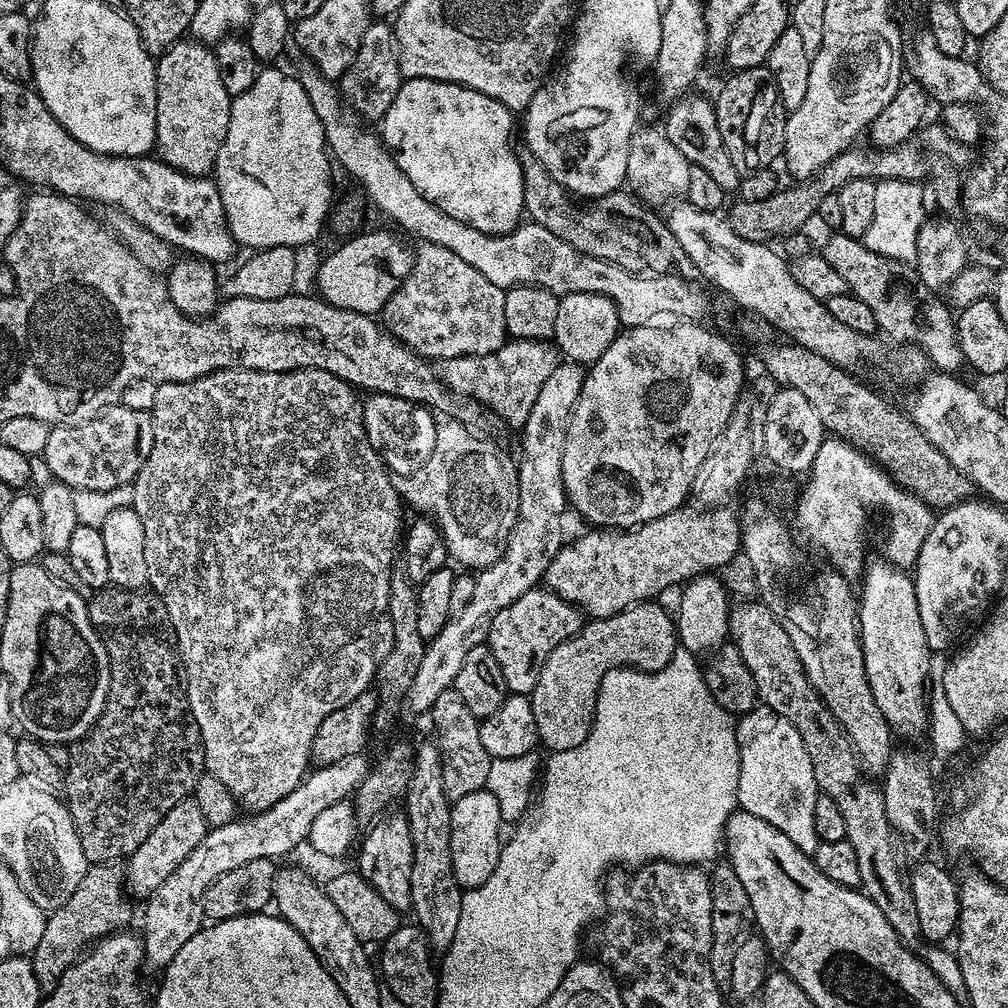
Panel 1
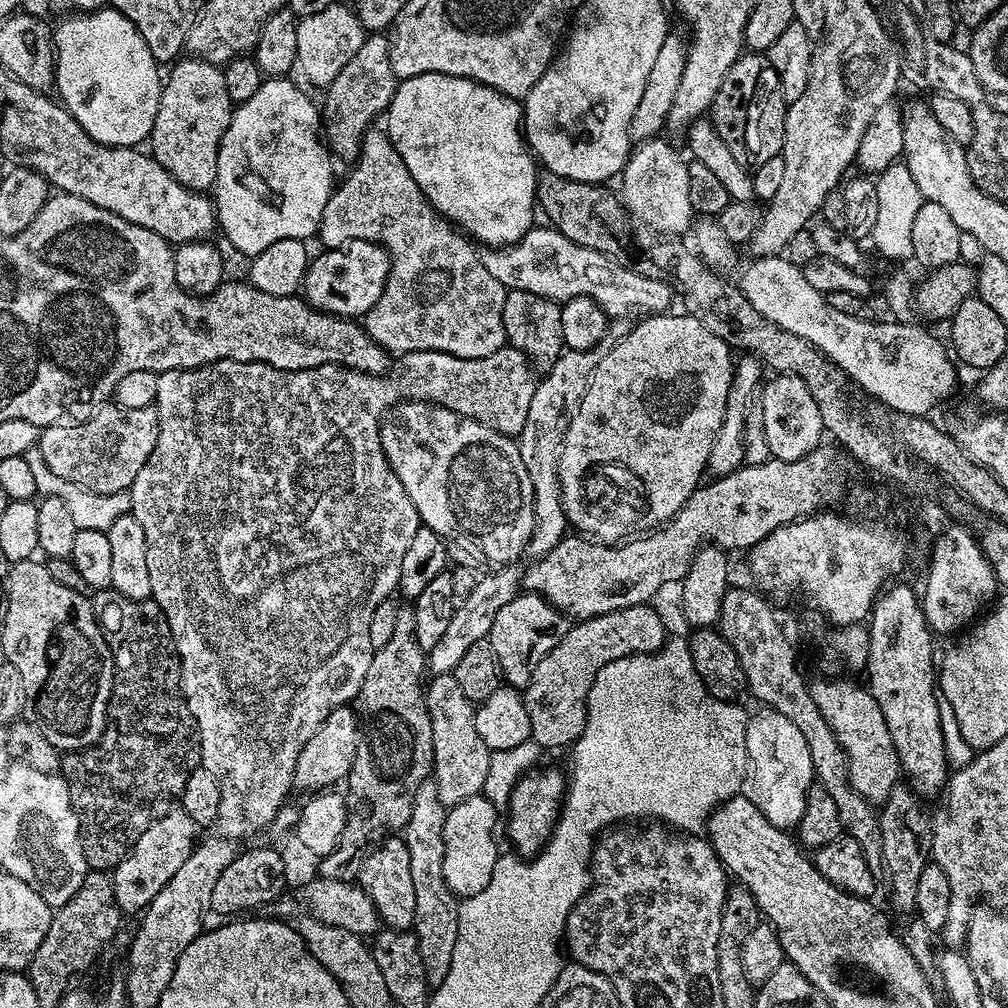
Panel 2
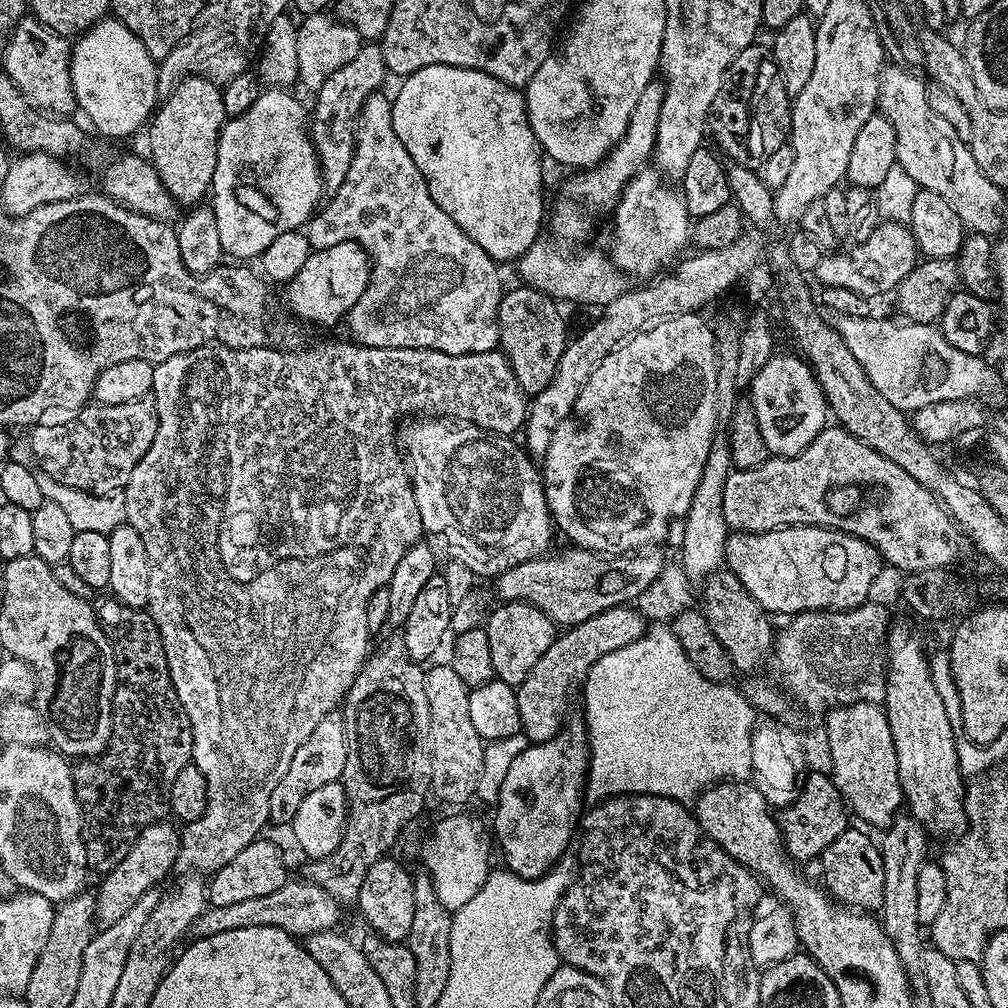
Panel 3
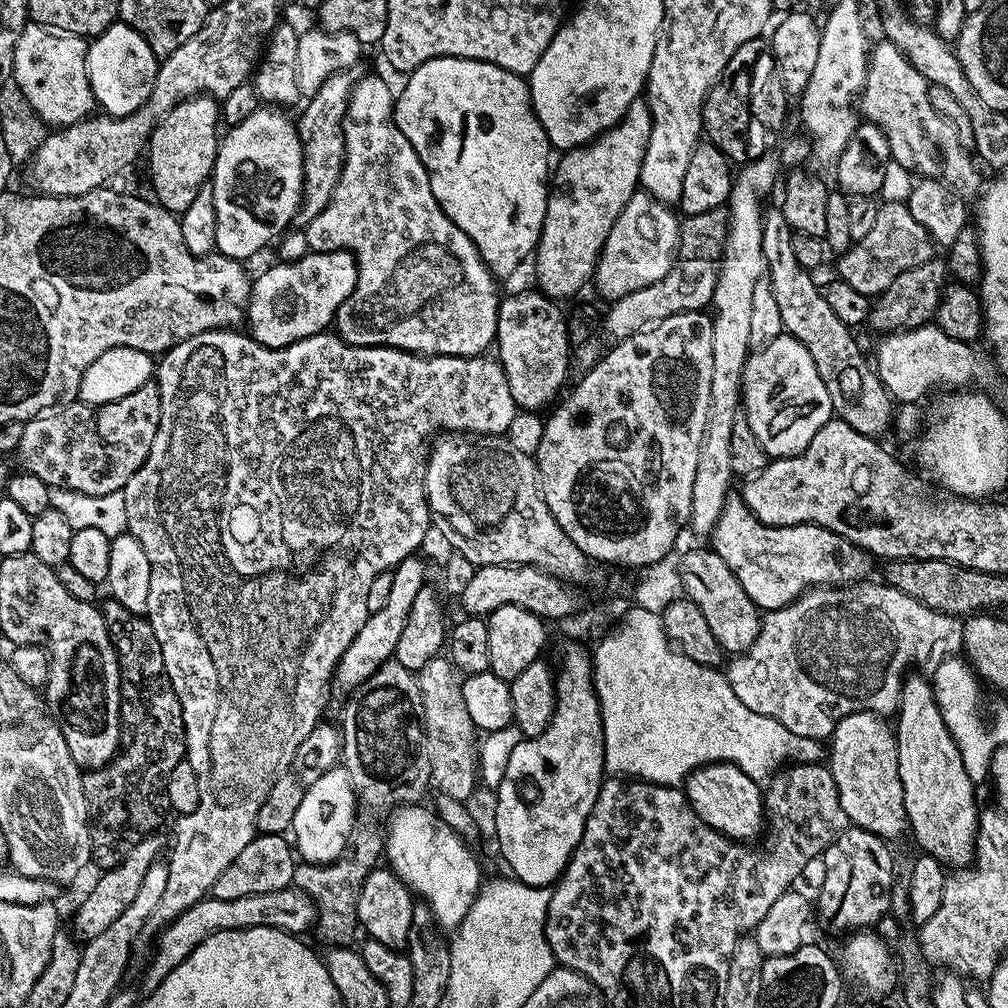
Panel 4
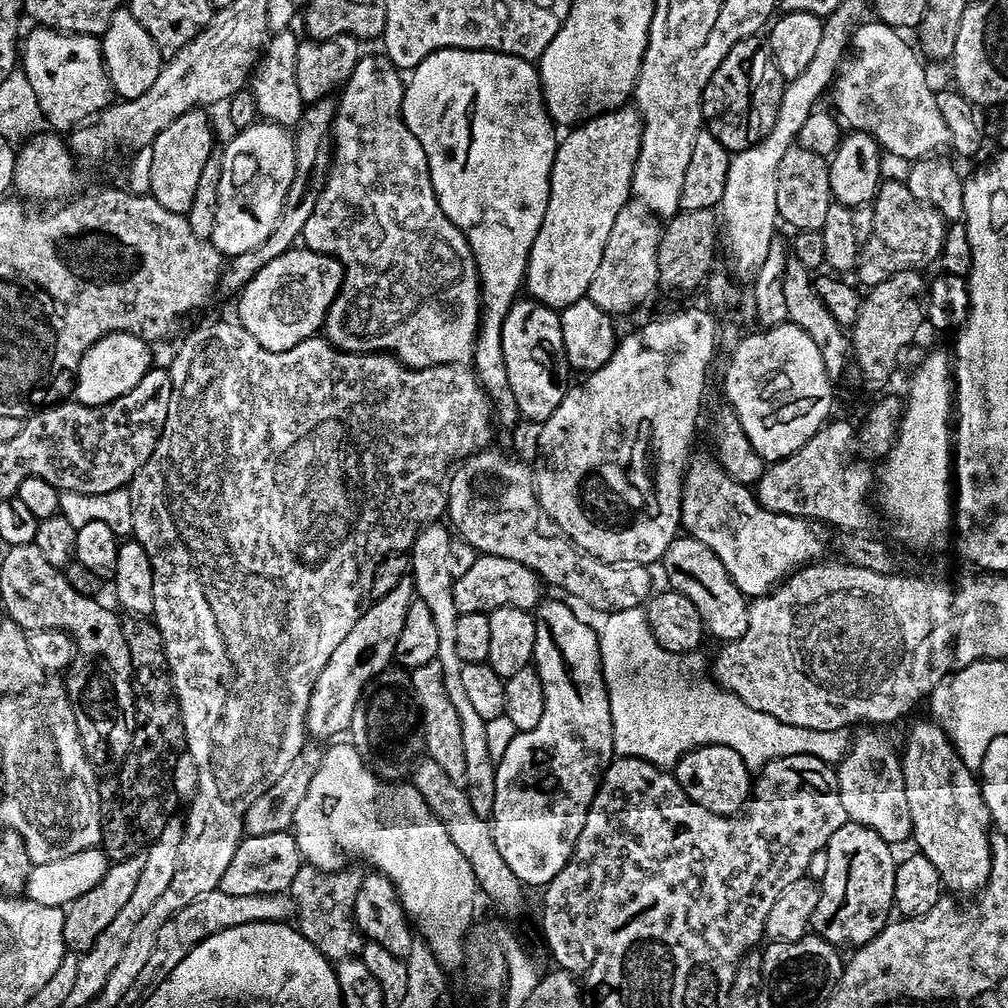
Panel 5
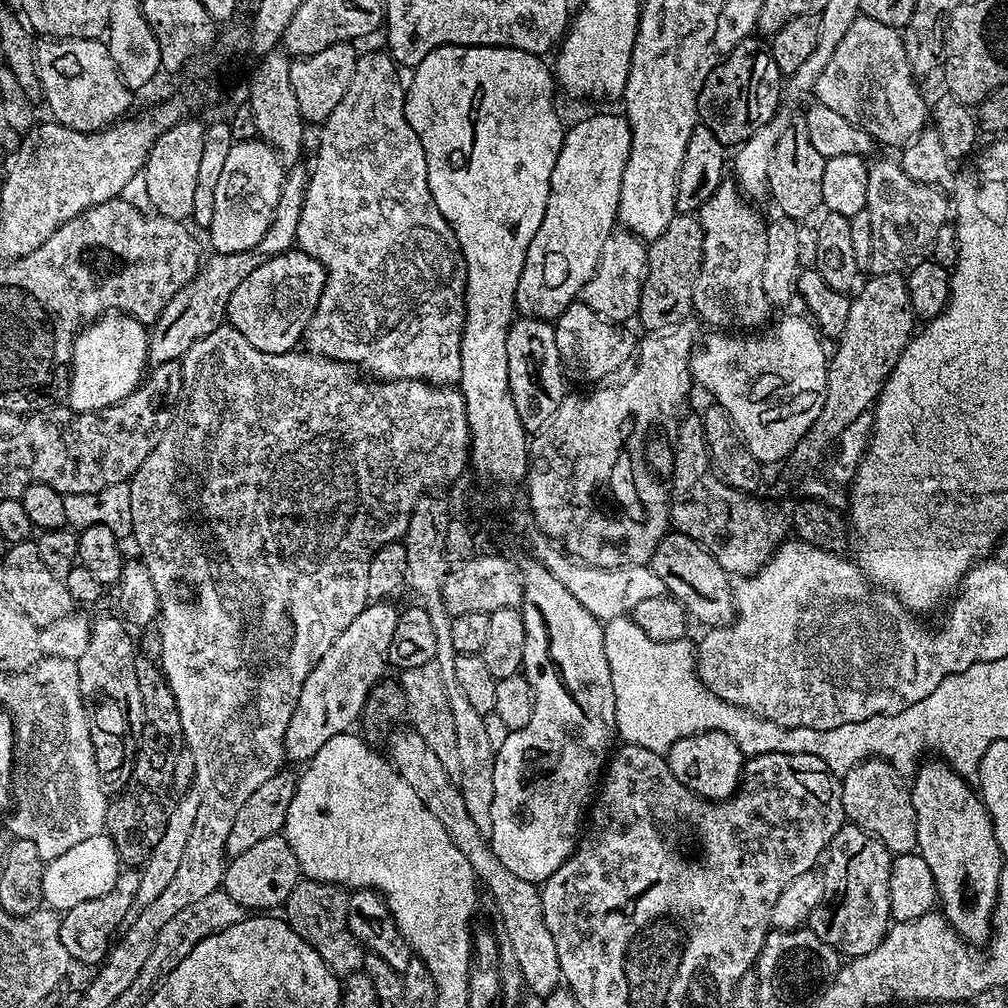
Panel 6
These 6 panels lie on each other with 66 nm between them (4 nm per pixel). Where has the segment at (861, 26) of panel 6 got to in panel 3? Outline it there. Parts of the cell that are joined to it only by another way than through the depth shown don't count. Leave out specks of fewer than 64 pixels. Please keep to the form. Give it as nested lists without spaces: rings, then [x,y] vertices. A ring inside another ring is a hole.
[[[885,67],[880,73],[878,112],[894,126],[898,167],[914,178],[917,189],[925,188],[938,194],[938,198],[946,198],[950,210],[962,218],[965,229],[995,237],[1002,227],[1000,215],[1004,212],[1005,193],[978,170],[978,162],[974,162],[967,143],[954,134],[953,128],[939,114],[934,114],[926,99],[928,84],[920,81],[915,71],[895,67]]]

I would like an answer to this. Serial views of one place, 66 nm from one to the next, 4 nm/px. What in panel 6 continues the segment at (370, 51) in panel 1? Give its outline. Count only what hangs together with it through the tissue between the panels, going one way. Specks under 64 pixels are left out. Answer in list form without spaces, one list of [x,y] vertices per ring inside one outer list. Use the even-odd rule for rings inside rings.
[[[298,162],[293,168],[287,169],[284,177],[284,185],[280,187],[278,206],[272,208],[272,221],[262,234],[262,239],[249,248],[237,248],[235,250],[220,250],[203,261],[197,268],[192,280],[188,280],[166,302],[162,314],[150,325],[148,334],[148,364],[159,366],[167,360],[182,358],[198,342],[198,338],[206,338],[215,328],[225,323],[228,314],[228,303],[230,294],[238,290],[238,285],[250,274],[250,270],[256,270],[270,258],[289,251],[296,244],[298,234],[298,222],[302,218],[302,206],[308,189],[308,177],[310,175],[307,167]]]

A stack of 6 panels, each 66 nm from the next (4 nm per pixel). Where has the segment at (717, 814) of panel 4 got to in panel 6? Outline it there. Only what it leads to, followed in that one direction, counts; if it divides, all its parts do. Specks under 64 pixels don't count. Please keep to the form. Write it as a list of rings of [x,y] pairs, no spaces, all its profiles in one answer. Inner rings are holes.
[[[699,732],[678,738],[678,742],[668,748],[666,759],[674,778],[678,778],[682,786],[697,792],[706,800],[714,801],[729,800],[736,795],[746,763],[745,754],[738,742],[734,742],[734,738],[725,732]]]

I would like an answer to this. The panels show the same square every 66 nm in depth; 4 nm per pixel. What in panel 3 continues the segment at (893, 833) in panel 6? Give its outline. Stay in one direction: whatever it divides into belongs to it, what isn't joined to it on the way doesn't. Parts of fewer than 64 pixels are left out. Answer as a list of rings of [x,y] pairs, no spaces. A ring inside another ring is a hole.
[[[863,700],[857,704],[842,704],[835,708],[828,709],[826,715],[823,717],[824,724],[828,727],[828,756],[832,759],[832,769],[830,775],[833,782],[838,786],[840,797],[844,800],[845,805],[850,809],[851,815],[856,816],[860,820],[865,820],[868,824],[873,824],[877,830],[883,830],[892,823],[893,818],[901,811],[902,805],[905,803],[904,791],[900,785],[898,778],[898,754],[894,750],[894,734],[890,734],[890,722],[887,714],[884,713],[883,707],[880,704],[868,704]]]

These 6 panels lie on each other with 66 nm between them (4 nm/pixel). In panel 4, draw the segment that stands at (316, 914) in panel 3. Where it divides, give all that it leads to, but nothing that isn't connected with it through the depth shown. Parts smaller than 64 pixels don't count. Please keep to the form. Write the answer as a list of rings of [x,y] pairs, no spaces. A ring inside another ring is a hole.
[[[289,886],[282,890],[270,890],[266,894],[246,894],[246,898],[230,898],[219,900],[217,896],[209,895],[199,900],[190,910],[186,910],[176,920],[173,920],[159,933],[155,941],[156,953],[152,956],[152,965],[144,976],[145,993],[154,991],[158,985],[179,966],[188,955],[196,949],[206,938],[210,938],[216,932],[226,930],[242,930],[243,928],[277,928],[283,932],[304,934],[314,924],[314,905],[308,895],[300,888]]]

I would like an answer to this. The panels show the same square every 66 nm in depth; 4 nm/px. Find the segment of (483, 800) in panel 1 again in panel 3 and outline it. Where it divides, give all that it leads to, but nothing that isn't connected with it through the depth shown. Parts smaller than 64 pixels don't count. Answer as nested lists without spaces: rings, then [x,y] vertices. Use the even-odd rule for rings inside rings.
[[[448,816],[438,821],[424,848],[424,864],[442,906],[449,910],[466,906],[466,902],[482,890],[490,871],[488,840],[484,837],[483,826],[468,816]]]

